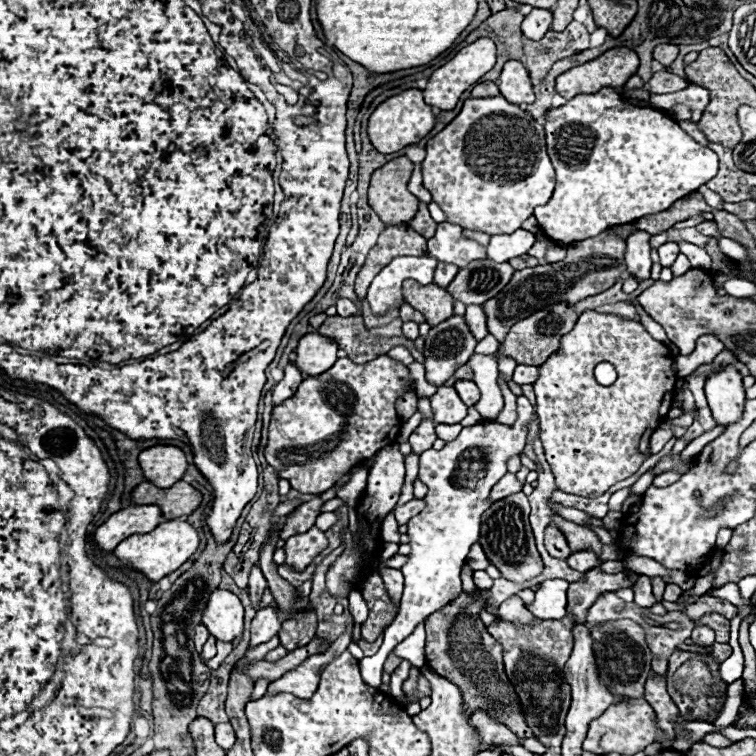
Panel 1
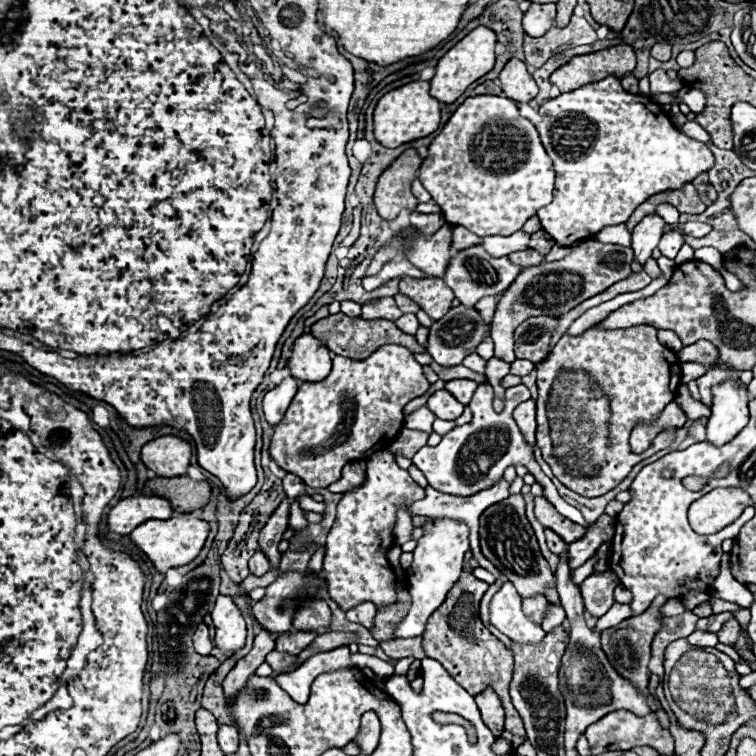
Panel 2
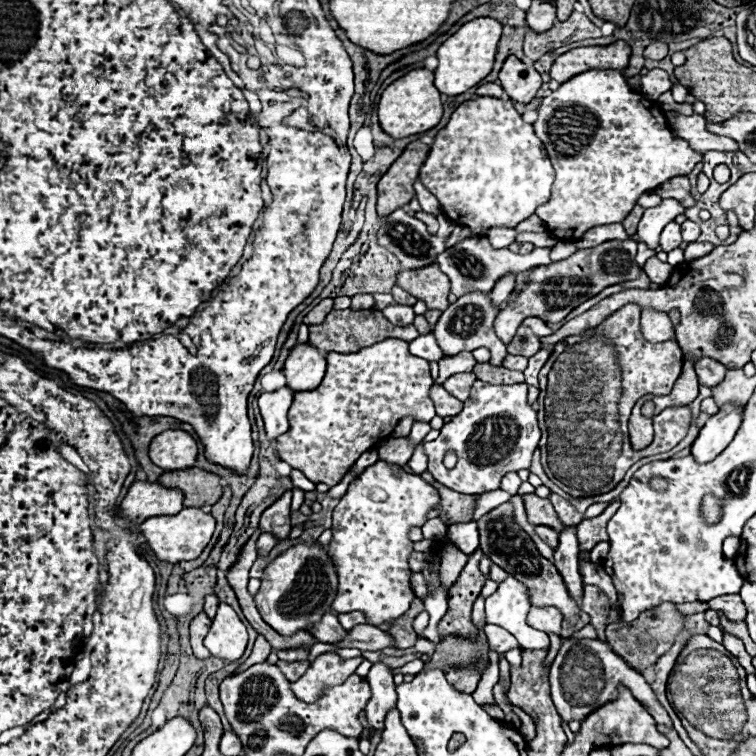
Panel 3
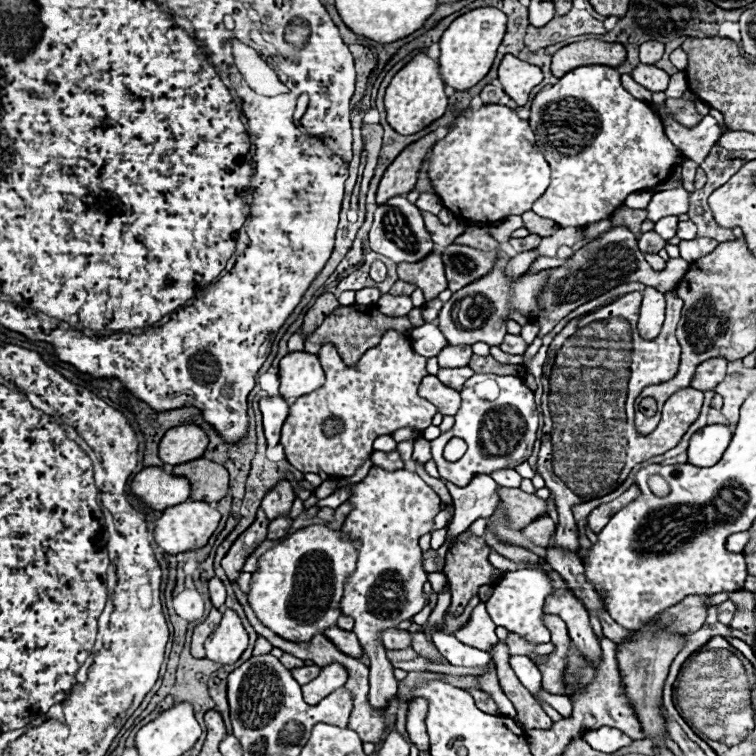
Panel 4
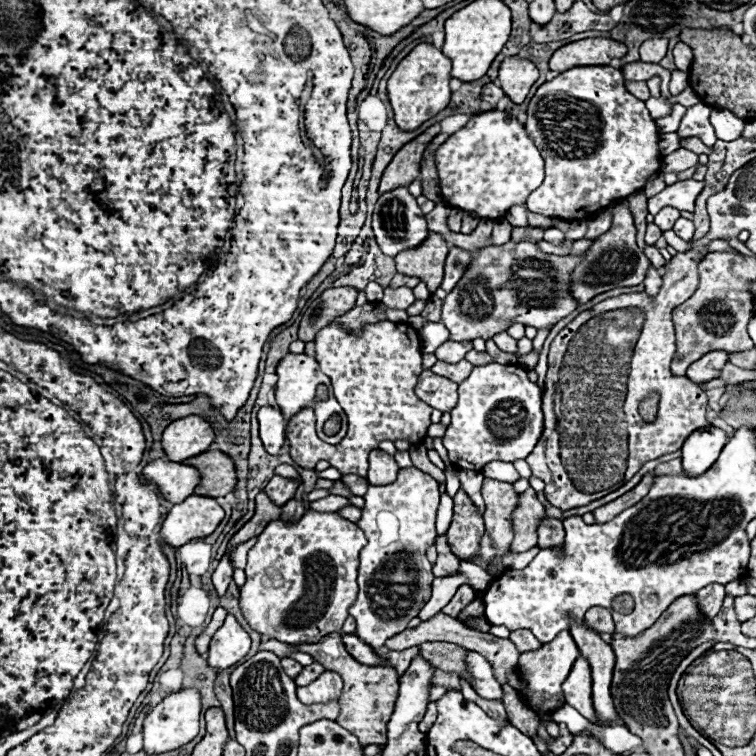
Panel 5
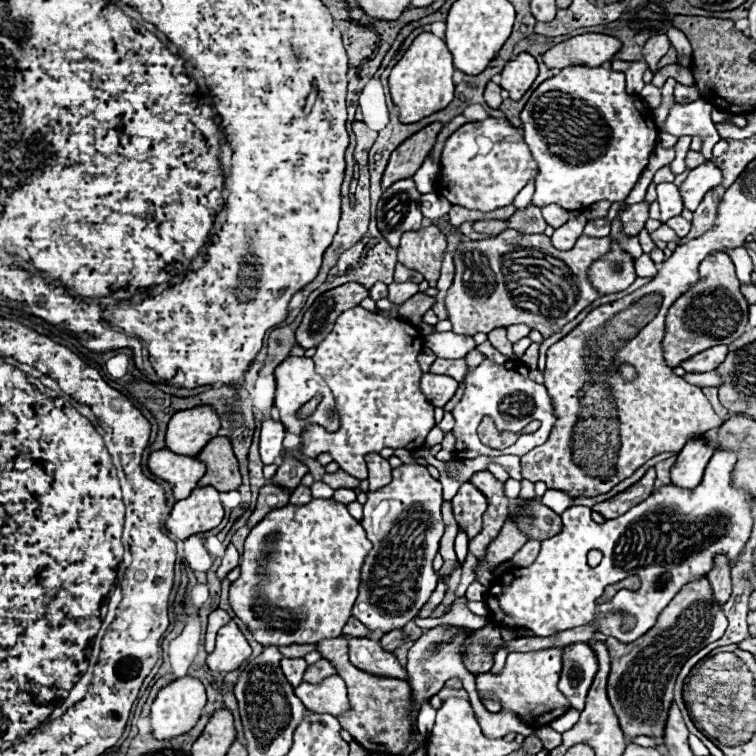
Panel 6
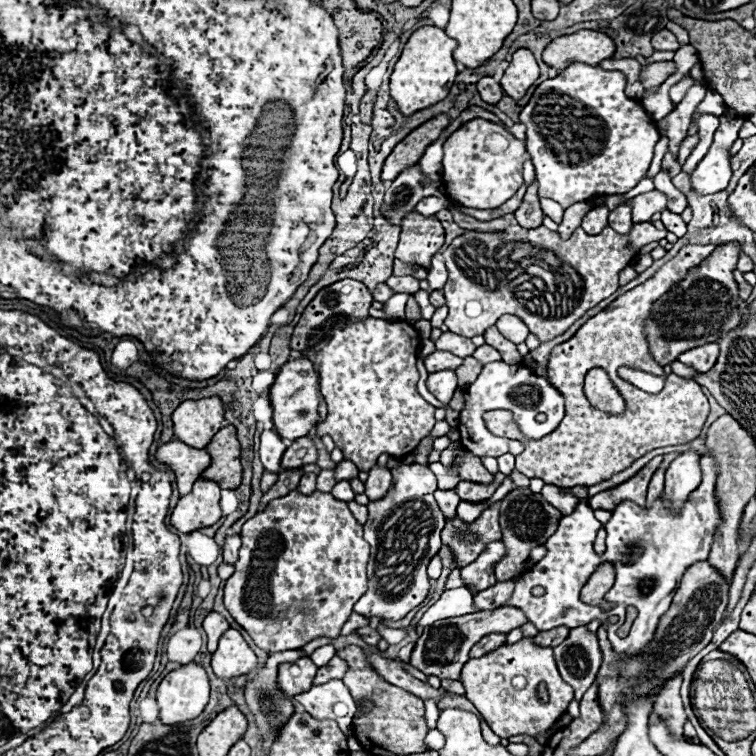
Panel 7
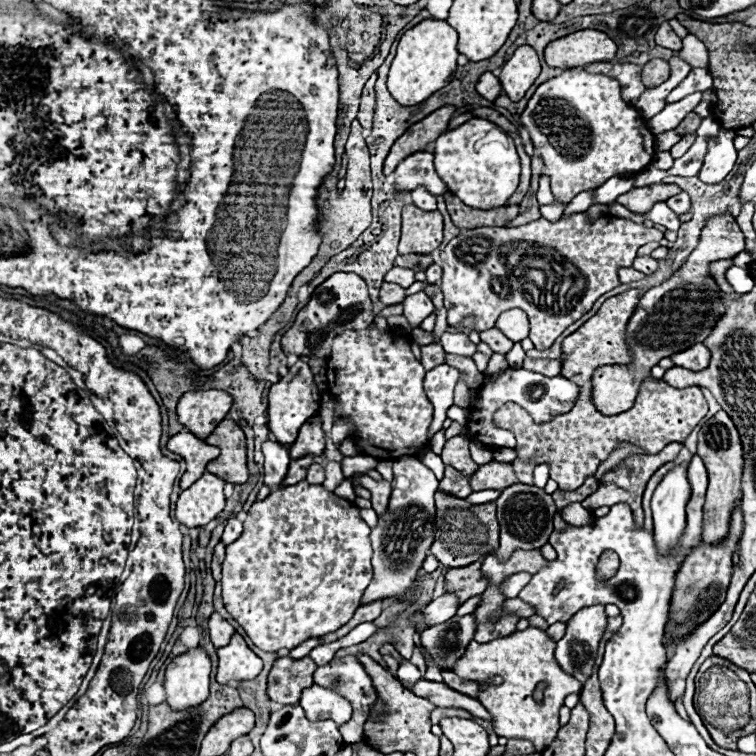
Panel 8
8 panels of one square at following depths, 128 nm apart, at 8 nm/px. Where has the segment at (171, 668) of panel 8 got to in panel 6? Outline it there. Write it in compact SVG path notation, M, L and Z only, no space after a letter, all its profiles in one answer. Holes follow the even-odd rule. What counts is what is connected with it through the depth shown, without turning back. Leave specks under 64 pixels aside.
M184 676L180 680L170 682L168 686L164 686L158 692L154 704L150 706L152 736L158 738L158 740L170 740L170 738L178 738L178 734L190 732L196 726L204 704L206 704L206 692L204 692L204 686L202 686L200 680Z

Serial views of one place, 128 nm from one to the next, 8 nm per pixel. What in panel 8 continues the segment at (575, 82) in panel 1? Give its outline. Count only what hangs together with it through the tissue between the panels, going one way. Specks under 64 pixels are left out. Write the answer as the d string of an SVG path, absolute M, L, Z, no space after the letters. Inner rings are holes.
M578 30L564 38L552 40L544 58L552 68L574 68L588 66L590 62L610 62L616 56L616 44L600 30Z

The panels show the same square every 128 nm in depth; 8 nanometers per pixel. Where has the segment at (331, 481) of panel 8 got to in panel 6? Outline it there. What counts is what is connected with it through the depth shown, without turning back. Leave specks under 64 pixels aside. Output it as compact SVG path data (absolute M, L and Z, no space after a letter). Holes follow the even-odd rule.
M314 482L310 486L310 490L312 490L312 498L324 498L324 500L328 500L334 494L334 490L330 486L326 486L324 482Z

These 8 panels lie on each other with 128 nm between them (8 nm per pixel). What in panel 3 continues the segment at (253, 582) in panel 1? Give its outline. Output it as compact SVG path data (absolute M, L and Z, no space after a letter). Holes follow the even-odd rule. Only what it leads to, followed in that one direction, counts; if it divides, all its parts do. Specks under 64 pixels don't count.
M260 534L256 548L258 548L258 556L268 556L268 552L276 546L276 538L272 534Z

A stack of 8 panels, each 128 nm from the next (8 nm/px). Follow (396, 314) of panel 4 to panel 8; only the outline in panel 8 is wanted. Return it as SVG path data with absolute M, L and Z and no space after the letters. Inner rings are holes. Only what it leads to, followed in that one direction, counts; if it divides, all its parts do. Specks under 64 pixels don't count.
M392 268L386 274L384 282L392 282L392 284L398 284L402 288L408 288L408 286L412 286L416 282L414 280L414 270L410 270L410 268Z

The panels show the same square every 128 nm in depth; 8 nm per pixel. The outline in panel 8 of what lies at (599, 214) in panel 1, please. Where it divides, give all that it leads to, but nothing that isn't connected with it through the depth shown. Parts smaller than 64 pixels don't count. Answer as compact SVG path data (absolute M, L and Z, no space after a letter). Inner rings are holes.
M584 68L564 70L560 76L546 80L530 98L526 110L520 114L520 124L528 128L536 156L542 158L544 170L550 178L556 200L568 204L580 192L594 190L614 176L634 176L652 164L656 154L654 134L640 112L626 104L620 96L620 82L606 74L590 74Z

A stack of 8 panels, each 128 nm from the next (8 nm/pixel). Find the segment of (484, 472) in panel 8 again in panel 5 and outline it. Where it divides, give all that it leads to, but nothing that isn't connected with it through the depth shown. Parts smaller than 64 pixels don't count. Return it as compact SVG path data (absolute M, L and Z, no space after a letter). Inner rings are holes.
M464 490L454 496L454 518L446 532L454 556L460 560L474 560L478 556L480 540L484 536L484 522Z

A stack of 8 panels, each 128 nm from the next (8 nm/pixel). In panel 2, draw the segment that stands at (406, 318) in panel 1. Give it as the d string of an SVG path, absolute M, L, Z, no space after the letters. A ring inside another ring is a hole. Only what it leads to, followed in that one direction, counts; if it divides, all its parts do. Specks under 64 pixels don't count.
M396 294L394 296L394 300L396 300L396 304L398 304L398 308L404 312L404 314L416 314L420 308L410 300L410 298L406 298L406 296L402 296L402 294Z

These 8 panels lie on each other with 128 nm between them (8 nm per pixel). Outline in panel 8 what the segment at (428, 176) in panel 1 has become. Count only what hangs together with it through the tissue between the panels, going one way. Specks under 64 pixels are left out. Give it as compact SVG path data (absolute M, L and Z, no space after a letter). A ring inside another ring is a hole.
M472 118L456 130L442 134L436 140L434 166L448 190L470 208L500 208L518 188L520 156L516 152L514 140L494 122L482 118Z

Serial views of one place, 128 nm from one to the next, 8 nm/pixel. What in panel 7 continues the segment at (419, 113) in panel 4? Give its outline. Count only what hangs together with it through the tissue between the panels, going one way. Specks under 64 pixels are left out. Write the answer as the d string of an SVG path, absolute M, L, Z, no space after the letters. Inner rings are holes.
M436 26L418 28L410 36L390 78L390 96L396 100L402 114L414 114L414 110L424 110L426 106L434 106L434 102L446 98L456 78L456 64L452 58L454 48L456 40L448 38L446 32Z

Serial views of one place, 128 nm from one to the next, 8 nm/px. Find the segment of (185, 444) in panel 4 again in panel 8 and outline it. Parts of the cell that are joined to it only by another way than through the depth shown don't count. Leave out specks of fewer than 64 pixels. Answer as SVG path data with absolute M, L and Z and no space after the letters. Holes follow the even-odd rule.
M202 390L202 392L186 392L176 408L178 422L206 440L214 426L222 422L232 406L232 396L224 390Z

